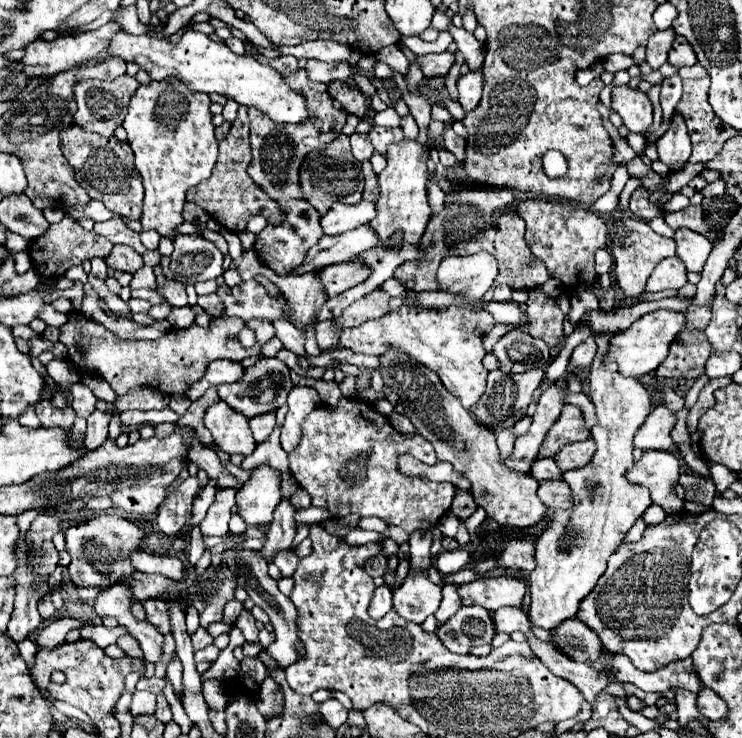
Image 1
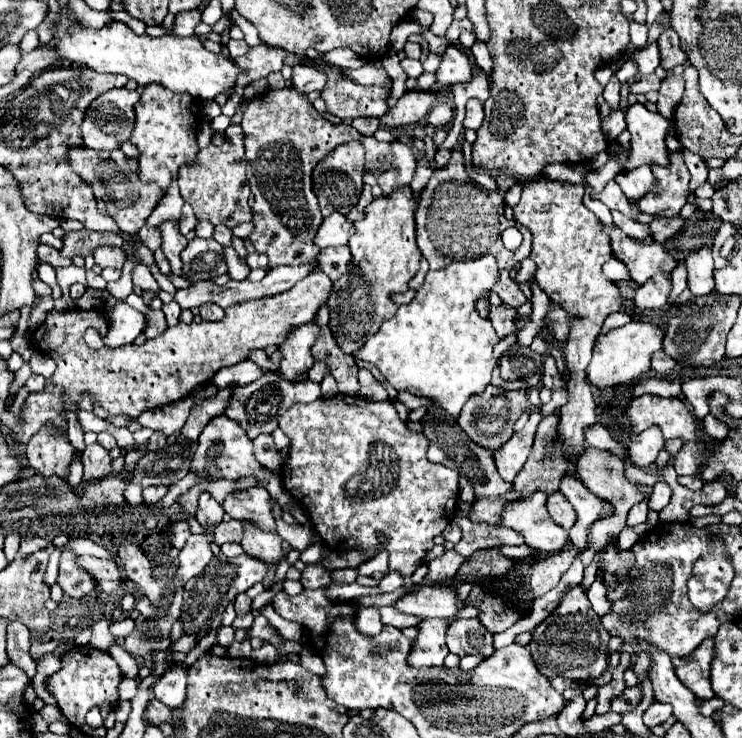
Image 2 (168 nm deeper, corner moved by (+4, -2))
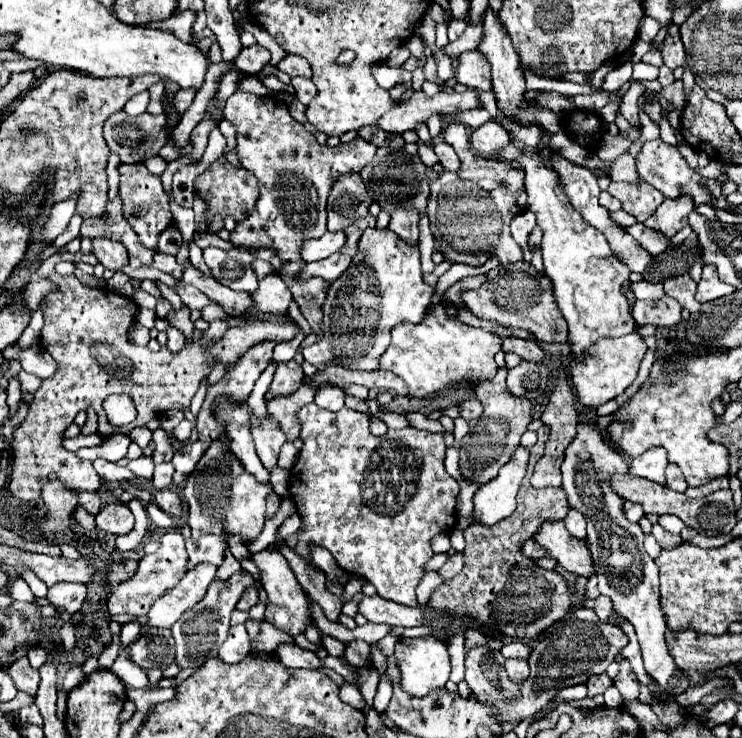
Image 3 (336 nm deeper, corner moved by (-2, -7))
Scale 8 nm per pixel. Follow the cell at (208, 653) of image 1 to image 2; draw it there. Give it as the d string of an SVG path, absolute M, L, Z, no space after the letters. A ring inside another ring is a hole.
M175 664L153 686L155 698L169 708L177 708L185 700L185 670L187 668L183 668L183 664Z

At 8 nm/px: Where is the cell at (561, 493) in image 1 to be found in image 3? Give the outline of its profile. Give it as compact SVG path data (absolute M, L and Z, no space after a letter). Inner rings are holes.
M569 509L569 513L567 513L567 517L563 519L563 523L565 523L567 531L569 531L571 535L575 535L577 539L583 539L583 537L585 537L585 517L583 517L579 511Z

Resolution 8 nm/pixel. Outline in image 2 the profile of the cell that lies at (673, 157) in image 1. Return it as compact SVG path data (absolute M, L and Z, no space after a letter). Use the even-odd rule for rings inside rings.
M683 152L669 154L671 164L667 168L653 166L655 186L639 200L639 210L657 218L675 218L687 204L689 170L683 162Z

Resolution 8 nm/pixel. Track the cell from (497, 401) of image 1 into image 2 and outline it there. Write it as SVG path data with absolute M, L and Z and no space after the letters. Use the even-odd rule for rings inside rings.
M487 386L483 394L477 394L477 396L473 394L467 400L465 410L457 418L457 422L475 444L495 452L513 436L513 424L517 422L517 418L525 412L531 413L534 409L529 402L527 392L523 392L523 390L505 392L505 390L499 390L495 386Z

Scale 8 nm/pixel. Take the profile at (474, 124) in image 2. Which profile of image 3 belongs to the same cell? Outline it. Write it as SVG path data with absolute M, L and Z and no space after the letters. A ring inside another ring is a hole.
M487 121L471 133L471 147L481 157L491 157L497 149L503 149L509 141L511 139L507 131L495 121Z

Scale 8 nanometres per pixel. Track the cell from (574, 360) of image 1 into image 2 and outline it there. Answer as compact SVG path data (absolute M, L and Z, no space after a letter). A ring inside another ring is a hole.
M615 312L611 314L607 320L605 320L605 326L603 326L603 334L609 332L611 328L619 328L619 326L625 326L631 322L631 316L627 312Z

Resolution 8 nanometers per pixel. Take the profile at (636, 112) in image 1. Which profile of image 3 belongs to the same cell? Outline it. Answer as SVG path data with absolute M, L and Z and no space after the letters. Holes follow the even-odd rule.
M655 139L655 141L647 141L643 143L639 155L635 157L635 169L637 169L637 175L639 179L647 181L649 185L653 185L655 189L659 189L665 197L679 197L679 195L691 195L695 205L699 203L707 203L707 205L713 205L713 207L721 207L725 209L725 199L721 197L721 183L717 183L715 179L703 179L699 173L695 173L693 169L689 169L689 165L685 163L685 159L681 157L679 149L673 147L673 145L667 145L663 143L661 139Z

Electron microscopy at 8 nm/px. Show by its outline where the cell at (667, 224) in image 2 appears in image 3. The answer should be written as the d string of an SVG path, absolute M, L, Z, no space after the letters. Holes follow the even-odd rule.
M637 223L637 225L633 225L633 227L627 227L627 231L635 237L635 241L639 241L639 245L643 247L643 249L647 249L653 257L657 257L659 253L663 253L667 247L669 247L669 243L671 243L671 239L667 239L663 233L659 233L659 231L651 231L647 225L643 225L643 223Z

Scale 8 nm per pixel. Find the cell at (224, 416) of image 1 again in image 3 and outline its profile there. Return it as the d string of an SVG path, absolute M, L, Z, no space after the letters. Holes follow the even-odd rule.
M221 437L209 445L195 471L189 475L187 485L183 489L183 497L187 503L187 523L191 527L193 539L205 533L239 533L243 543L255 539L263 529L263 513L265 513L265 497L271 493L269 483L259 483L241 463L231 455L229 439Z

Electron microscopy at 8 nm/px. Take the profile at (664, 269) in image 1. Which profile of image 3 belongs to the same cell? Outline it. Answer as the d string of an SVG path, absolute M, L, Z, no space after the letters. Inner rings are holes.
M663 295L659 301L635 301L633 305L633 319L637 325L659 325L659 327L671 327L679 323L681 319L679 303L671 299L669 295Z

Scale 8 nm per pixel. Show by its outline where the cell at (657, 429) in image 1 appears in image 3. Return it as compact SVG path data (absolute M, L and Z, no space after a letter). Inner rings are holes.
M653 447L653 449L647 449L637 461L631 461L629 473L655 481L655 483L665 483L667 463L669 463L667 451L663 451L663 447Z

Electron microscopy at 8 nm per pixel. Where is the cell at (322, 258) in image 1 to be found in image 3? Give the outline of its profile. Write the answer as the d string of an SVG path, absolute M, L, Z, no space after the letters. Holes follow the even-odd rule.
M177 283L177 285L175 285L175 291L179 293L181 301L183 301L189 309L199 309L199 311L201 311L201 309L207 307L207 305L219 305L219 303L211 301L207 295L199 293L195 287L185 285L185 283Z

